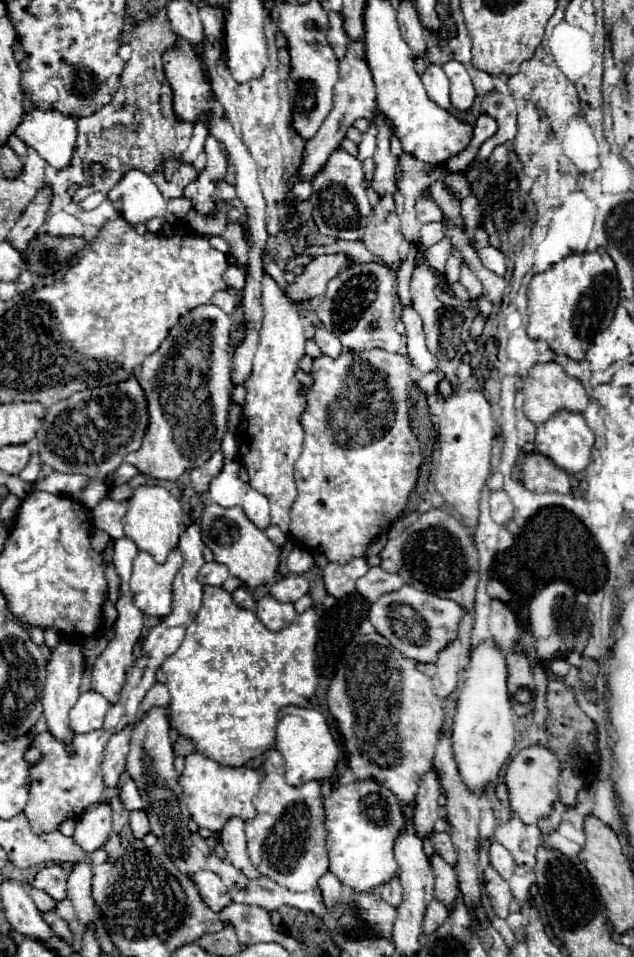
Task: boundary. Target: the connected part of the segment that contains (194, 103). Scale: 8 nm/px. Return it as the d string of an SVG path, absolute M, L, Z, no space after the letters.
M180 41L174 51L164 55L164 69L166 69L166 77L168 77L168 81L172 85L172 91L174 91L174 111L180 119L208 121L208 111L212 115L222 115L224 113L224 107L212 95L212 87L210 87L210 83L204 75L202 59L198 57L198 53L186 41Z

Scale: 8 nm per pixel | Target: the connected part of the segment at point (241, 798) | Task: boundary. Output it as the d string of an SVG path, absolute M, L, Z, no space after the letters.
M190 753L184 759L184 773L180 777L180 785L184 789L184 801L190 809L192 819L198 823L198 827L210 829L218 833L228 817L240 817L240 819L252 819L256 815L252 799L260 789L260 773L258 769L248 767L222 767L220 763L200 755Z

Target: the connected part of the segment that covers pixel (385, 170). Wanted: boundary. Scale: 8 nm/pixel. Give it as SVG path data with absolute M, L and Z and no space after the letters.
M374 117L370 123L378 127L378 141L376 141L376 151L372 159L376 161L376 171L374 171L374 181L372 187L378 191L378 195L394 195L396 185L394 185L394 173L396 173L396 157L390 153L390 127L384 123L382 117Z

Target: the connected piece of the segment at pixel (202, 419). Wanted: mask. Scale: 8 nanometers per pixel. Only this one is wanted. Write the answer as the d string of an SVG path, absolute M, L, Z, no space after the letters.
M200 305L172 327L156 353L144 359L138 379L146 389L150 425L142 447L126 457L140 473L152 479L176 481L182 473L206 463L220 449L232 387L230 331L230 315L216 305Z

